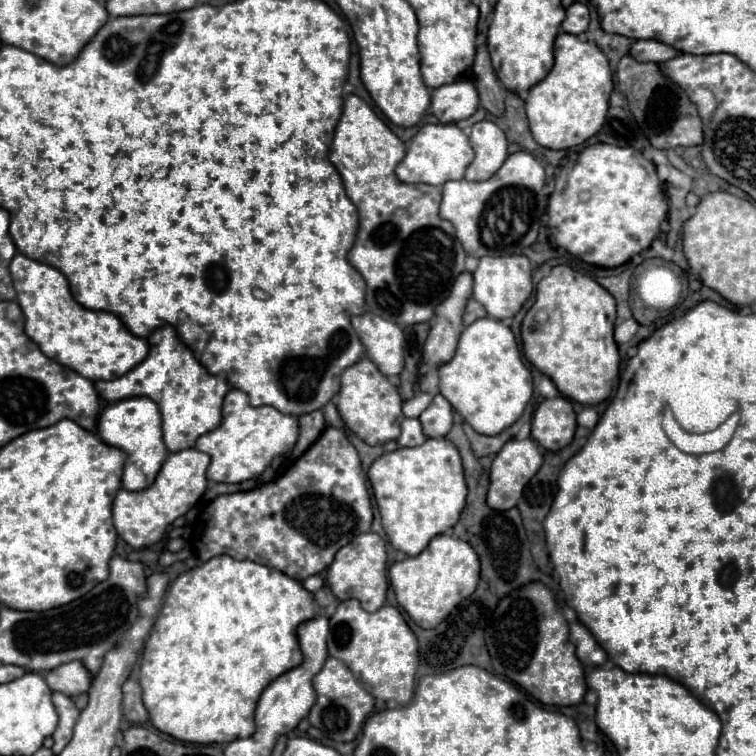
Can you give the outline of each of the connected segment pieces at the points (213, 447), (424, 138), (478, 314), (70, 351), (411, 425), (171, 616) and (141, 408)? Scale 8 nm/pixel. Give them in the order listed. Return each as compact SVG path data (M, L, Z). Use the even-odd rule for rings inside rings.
M230 389L224 397L222 423L218 429L202 435L196 441L196 449L210 455L210 467L206 477L218 483L242 483L256 479L272 463L274 457L288 455L298 439L298 419L284 415L274 407L252 407L240 389Z
M422 125L416 137L412 139L406 157L396 167L396 175L404 183L426 183L426 185L444 185L448 179L464 179L466 167L472 163L474 151L464 135L464 131L456 125Z
M470 299L468 305L466 305L466 311L464 311L464 325L470 325L476 319L482 319L484 315L486 315L484 307L480 307L480 303L476 303L474 299Z
M18 253L10 263L10 273L18 293L18 303L24 311L26 335L44 355L60 365L74 369L90 381L116 379L142 363L144 355L148 355L148 341L132 335L116 315L80 307L70 293L68 281L60 271L56 271L56 267Z
M404 419L400 425L400 431L402 431L398 437L400 447L416 447L428 439L422 431L420 419Z
M218 555L218 557L212 557L210 561L206 561L204 565L200 567L194 567L186 573L182 573L170 587L166 599L164 599L164 605L156 617L156 623L150 631L150 637L144 645L144 653L142 653L142 661L140 661L140 671L138 671L138 681L140 681L140 687L142 687L142 699L144 699L144 705L148 707L148 713L150 713L150 721L152 725L178 739L178 741L186 741L186 743L204 743L204 745L210 745L210 743L230 743L232 739L240 739L240 737L248 737L252 735L254 731L254 711L256 711L256 703L262 695L262 691L276 679L280 677L284 671L290 671L292 667L298 667L302 663L302 651L300 651L300 645L298 645L298 627L310 619L316 617L316 607L314 607L314 599L312 599L312 593L304 589L304 585L276 569L270 569L270 567L264 567L264 565L258 565L258 563L252 563L252 561L236 561L228 555Z
M132 397L108 405L100 415L98 435L100 439L104 439L104 443L126 451L128 459L124 463L124 477L122 477L122 487L126 491L142 491L144 487L152 485L152 479L156 479L156 471L160 471L160 463L164 463L164 459L168 457L168 449L164 447L162 441L160 411L156 403L152 403L152 399Z

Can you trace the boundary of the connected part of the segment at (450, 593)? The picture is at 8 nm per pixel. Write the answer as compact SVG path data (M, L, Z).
M436 535L420 555L406 557L390 567L390 583L400 607L422 629L438 627L454 607L476 591L478 581L480 559L474 547L454 535Z

